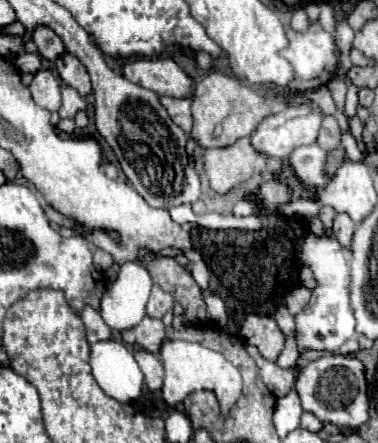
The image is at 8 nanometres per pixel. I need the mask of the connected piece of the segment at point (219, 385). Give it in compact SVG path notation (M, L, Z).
M164 341L160 349L160 359L164 365L164 385L160 389L162 399L168 405L178 405L182 403L190 393L194 391L212 391L218 399L220 405L220 415L226 419L230 413L230 407L236 403L242 391L242 379L240 371L218 351L206 349L200 343L190 343L190 341Z

